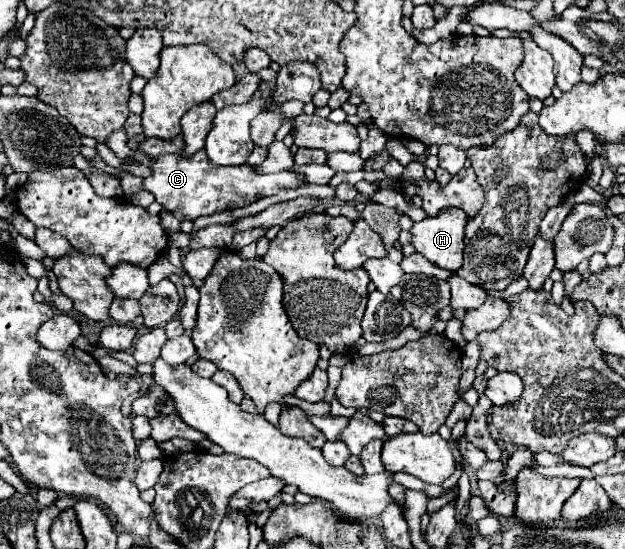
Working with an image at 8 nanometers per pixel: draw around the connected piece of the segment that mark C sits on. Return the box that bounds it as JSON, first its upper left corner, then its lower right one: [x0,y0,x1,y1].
[142,151,304,221]

